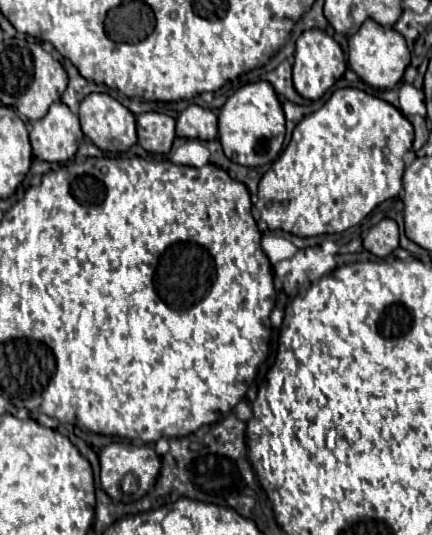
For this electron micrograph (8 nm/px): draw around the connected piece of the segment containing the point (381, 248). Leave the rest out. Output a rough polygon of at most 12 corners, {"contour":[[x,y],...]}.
{"contour":[[382,219],[364,237],[364,249],[386,257],[398,247],[398,225]]}

